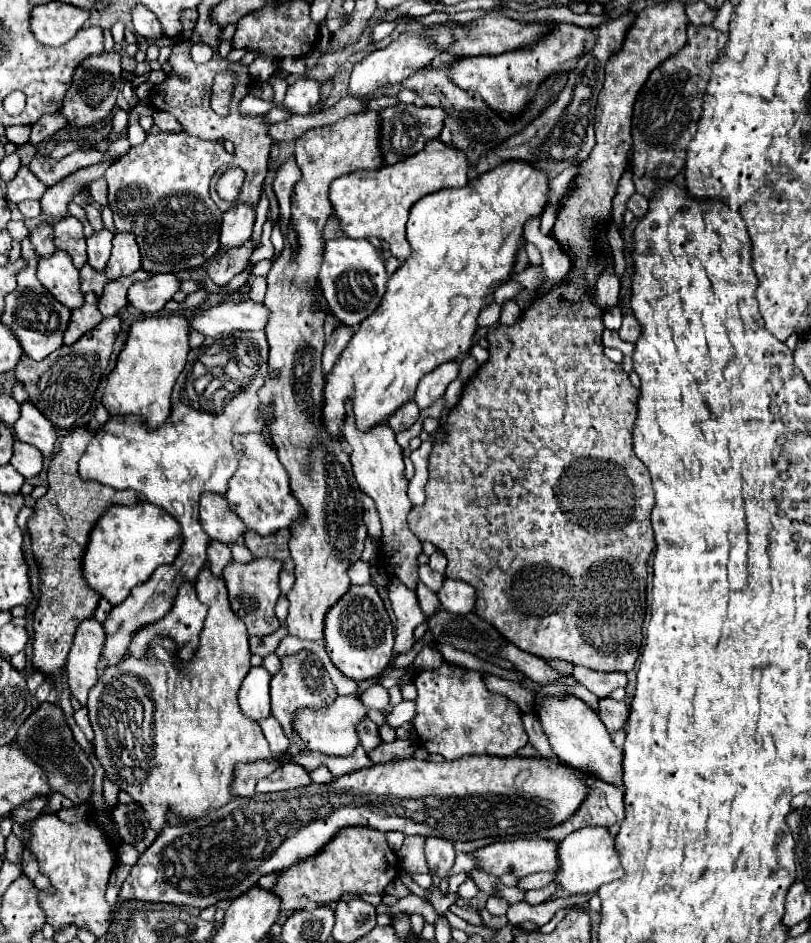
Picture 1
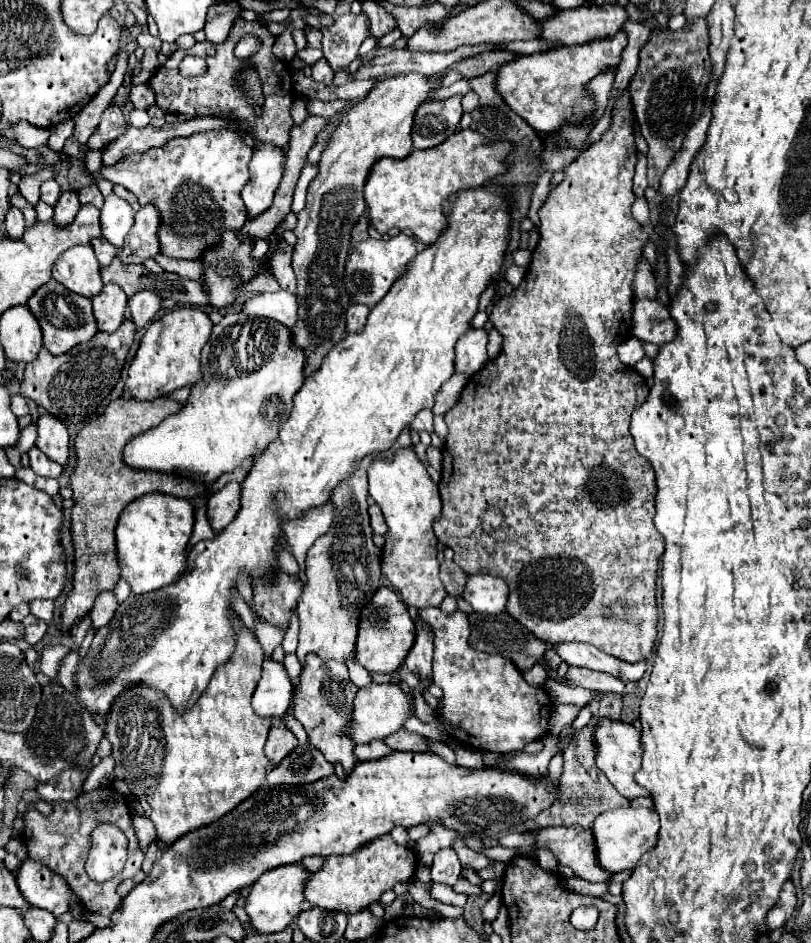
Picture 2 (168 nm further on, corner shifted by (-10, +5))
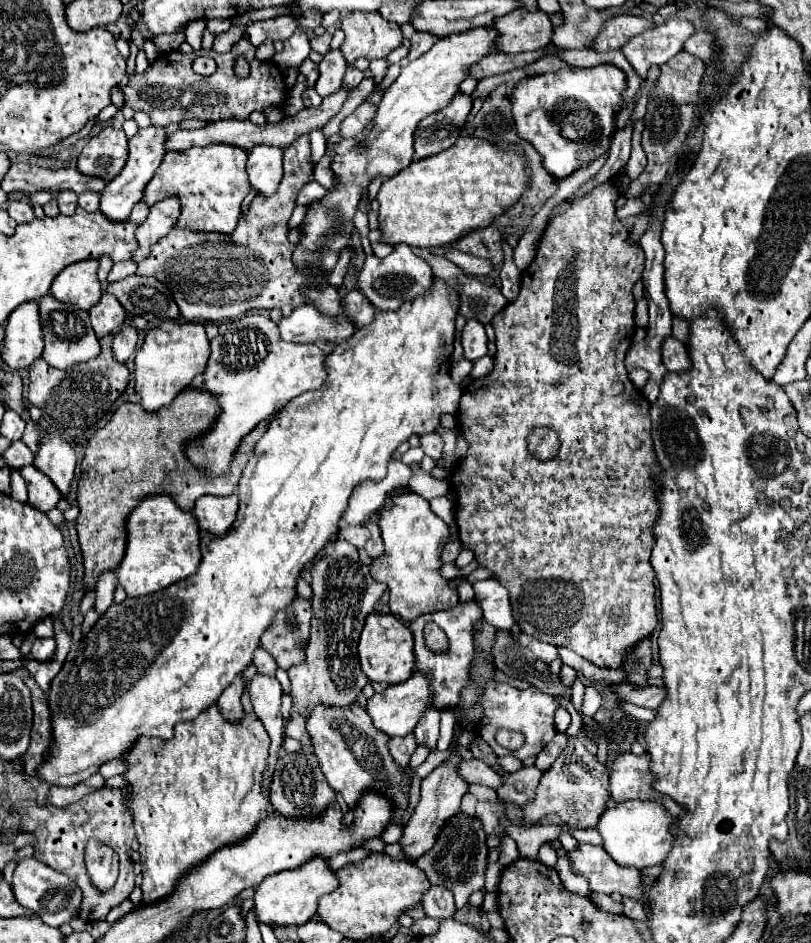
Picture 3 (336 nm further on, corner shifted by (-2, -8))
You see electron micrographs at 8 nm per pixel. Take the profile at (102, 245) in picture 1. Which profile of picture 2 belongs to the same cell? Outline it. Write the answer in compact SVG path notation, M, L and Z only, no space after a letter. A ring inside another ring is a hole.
M111 194L105 198L105 206L101 208L101 236L117 246L117 250L123 248L125 236L133 226L133 208L121 200L119 196Z

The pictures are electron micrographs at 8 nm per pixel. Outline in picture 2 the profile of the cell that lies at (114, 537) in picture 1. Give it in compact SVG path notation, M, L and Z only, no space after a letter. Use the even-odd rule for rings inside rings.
M153 492L151 496L141 496L133 500L119 516L115 528L117 564L121 568L121 578L131 586L135 596L149 594L163 586L169 586L185 572L185 548L193 532L193 504L185 498L163 496Z

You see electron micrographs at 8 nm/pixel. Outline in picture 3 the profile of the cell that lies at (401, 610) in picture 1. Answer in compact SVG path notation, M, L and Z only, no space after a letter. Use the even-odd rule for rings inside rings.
M427 709L423 713L423 717L419 719L413 735L417 737L419 745L429 747L431 751L437 749L437 741L439 741L439 711L437 709Z

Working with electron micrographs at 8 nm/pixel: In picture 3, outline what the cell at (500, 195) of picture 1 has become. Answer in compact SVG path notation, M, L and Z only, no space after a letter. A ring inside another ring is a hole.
M435 279L433 287L429 289L429 295L417 297L415 301L403 303L399 311L377 311L375 321L367 327L361 327L351 341L343 341L343 345L337 345L333 353L327 355L327 381L323 383L323 389L303 393L299 397L293 397L271 421L265 435L257 441L255 451L251 459L247 461L237 495L239 495L239 515L235 519L235 525L225 535L213 535L205 533L201 537L201 565L195 575L173 583L167 589L161 589L157 593L145 595L145 597L127 597L123 603L113 603L99 621L91 627L91 631L73 643L63 669L57 673L57 677L51 681L51 689L47 693L47 703L51 711L51 749L45 751L43 763L39 765L37 777L41 781L47 781L49 785L57 787L73 787L85 779L89 779L93 773L99 771L99 767L111 759L121 759L125 753L131 751L131 747L137 743L139 737L159 737L163 741L169 741L173 737L173 727L181 721L193 721L201 711L215 705L219 695L225 687L229 687L235 677L245 671L253 663L253 651L261 647L261 633L271 625L277 611L285 609L295 597L297 597L297 579L305 567L309 567L321 549L331 541L331 537L339 531L339 521L349 505L349 497L353 495L355 487L363 481L381 481L387 475L387 465L393 455L393 451L407 441L413 433L431 433L439 425L439 417L443 413L459 413L459 399L463 395L461 387L451 379L449 375L449 355L453 353L453 339L455 339L455 317L457 317L457 305L459 295L453 287L449 287L445 281Z

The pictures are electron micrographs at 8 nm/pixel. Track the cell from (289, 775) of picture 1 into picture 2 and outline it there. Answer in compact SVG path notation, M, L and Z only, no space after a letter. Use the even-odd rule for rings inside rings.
M305 744L305 746L297 746L279 766L275 766L267 774L267 784L269 786L311 784L331 774L333 774L333 764L327 762L317 748Z

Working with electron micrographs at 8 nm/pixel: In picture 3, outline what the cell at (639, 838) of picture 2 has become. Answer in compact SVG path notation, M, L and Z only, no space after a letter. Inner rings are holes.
M623 801L615 807L607 809L597 823L597 831L603 837L603 849L619 863L619 865L635 865L637 869L659 865L667 859L675 837L671 827L677 823L669 811L657 801Z

